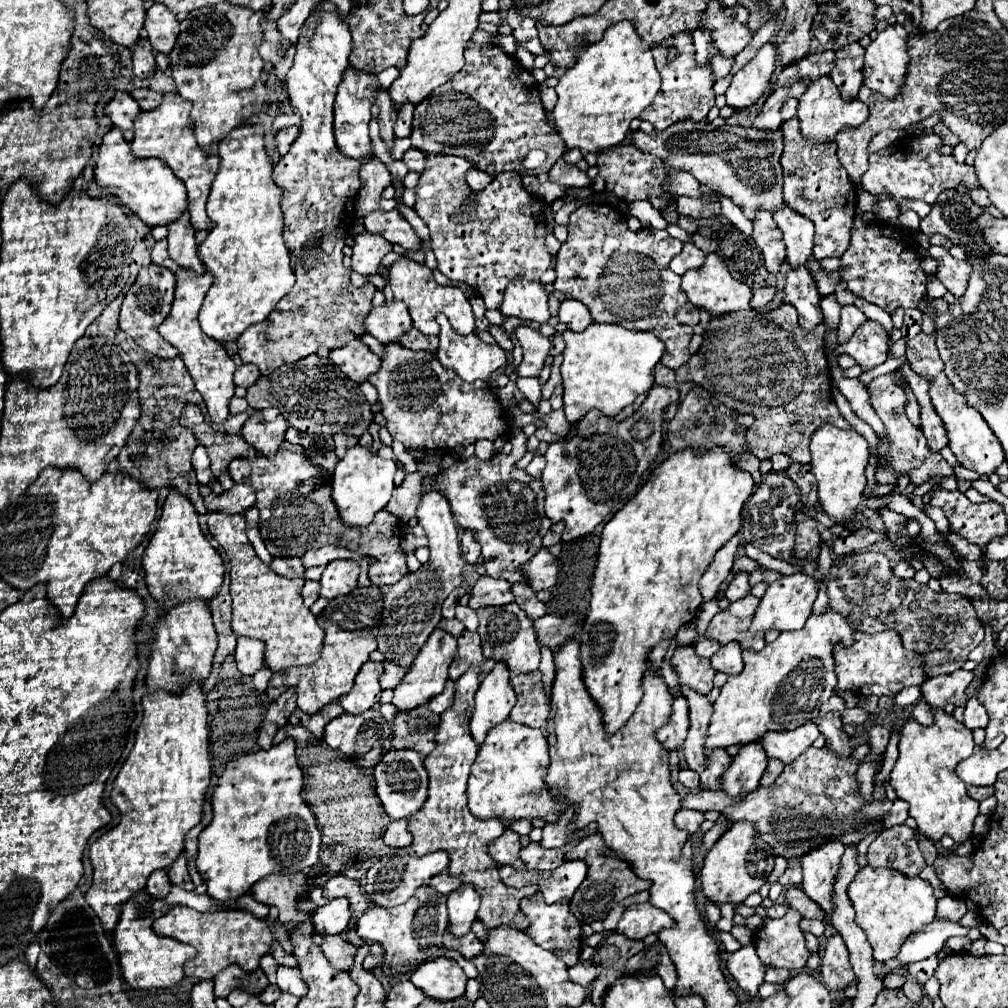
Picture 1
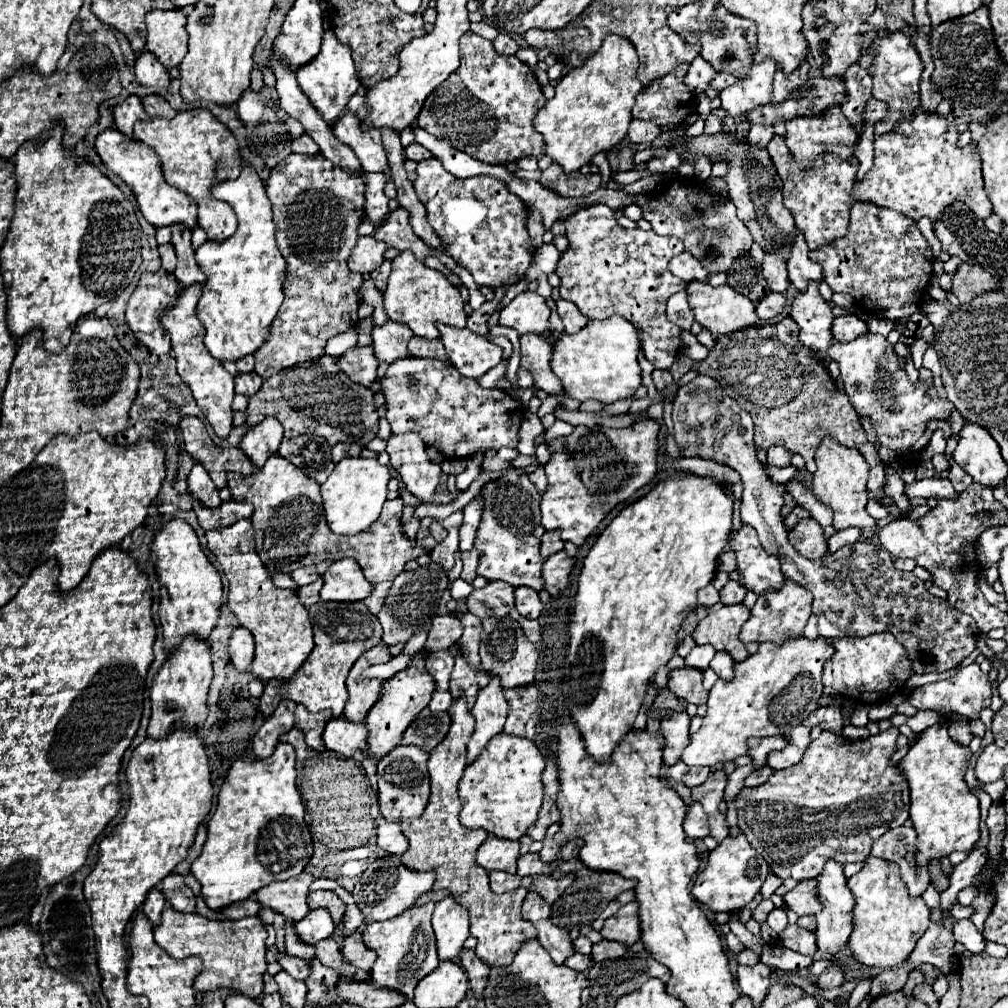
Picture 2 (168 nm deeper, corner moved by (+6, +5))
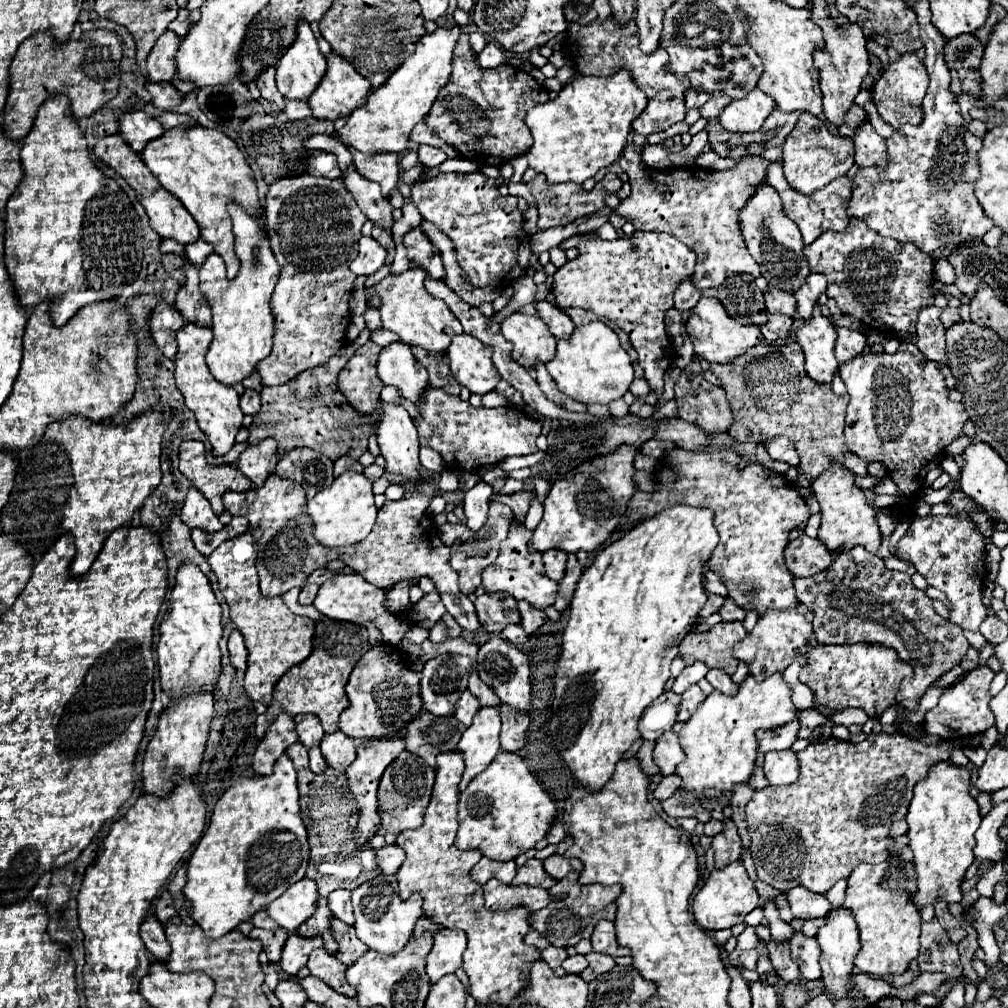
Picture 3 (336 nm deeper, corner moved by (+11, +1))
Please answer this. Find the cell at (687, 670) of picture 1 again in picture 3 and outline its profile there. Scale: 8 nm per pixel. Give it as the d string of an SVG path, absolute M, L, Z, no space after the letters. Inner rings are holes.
M698 685L688 687L688 691L684 691L684 695L680 695L680 697L682 697L682 701L680 701L680 711L678 711L678 721L688 721L696 713L698 705L706 699L706 695L702 693L702 689Z

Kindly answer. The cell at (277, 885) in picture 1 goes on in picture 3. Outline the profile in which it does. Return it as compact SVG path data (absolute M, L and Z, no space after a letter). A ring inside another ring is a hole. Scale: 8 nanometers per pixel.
M308 877L300 879L280 899L274 899L268 903L268 917L278 923L278 927L286 931L296 931L312 913L318 901L318 889L316 883Z

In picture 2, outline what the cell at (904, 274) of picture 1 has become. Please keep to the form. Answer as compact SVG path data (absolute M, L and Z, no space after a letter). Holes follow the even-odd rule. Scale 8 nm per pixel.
M855 203L851 209L851 225L847 235L811 251L811 259L823 267L825 283L833 291L849 293L871 317L889 319L893 323L907 321L913 313L919 311L919 305L925 297L925 289L933 277L931 245L921 235L917 223L905 219L905 215L897 211L889 211L871 203Z

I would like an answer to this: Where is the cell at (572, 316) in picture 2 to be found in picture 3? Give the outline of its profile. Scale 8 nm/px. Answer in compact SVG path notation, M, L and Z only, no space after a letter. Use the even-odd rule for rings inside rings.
M540 301L540 303L536 303L536 311L544 319L544 323L550 327L550 331L556 339L568 339L574 333L574 329L576 329L574 321L556 305L552 305L548 301Z

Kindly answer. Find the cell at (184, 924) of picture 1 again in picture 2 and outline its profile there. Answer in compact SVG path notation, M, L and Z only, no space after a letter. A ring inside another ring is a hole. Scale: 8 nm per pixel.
M165 907L161 925L157 925L153 933L157 945L161 945L171 957L185 959L195 955L203 961L203 973L195 981L195 989L201 995L217 989L235 989L251 999L259 999L263 995L267 931L259 917L245 917L239 921L209 921L197 913L179 913Z

